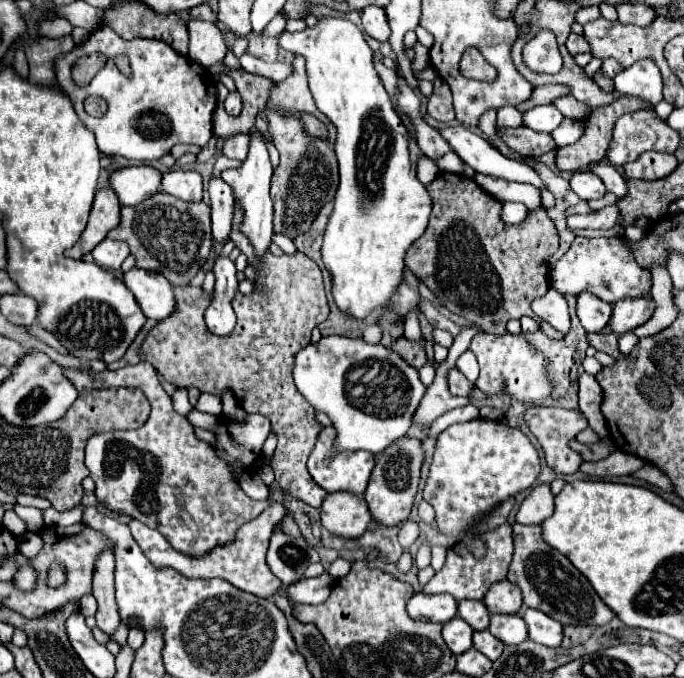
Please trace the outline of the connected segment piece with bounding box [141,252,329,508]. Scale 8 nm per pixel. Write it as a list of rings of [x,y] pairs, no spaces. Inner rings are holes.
[[[271,252],[265,254],[261,268],[265,272],[261,276],[263,284],[263,294],[253,292],[251,296],[243,296],[237,292],[233,300],[233,310],[237,314],[237,326],[235,330],[225,336],[217,338],[211,334],[205,326],[203,312],[207,304],[211,302],[211,296],[205,296],[201,288],[197,286],[185,286],[185,288],[175,288],[177,294],[177,312],[165,320],[161,320],[145,338],[143,348],[141,348],[141,360],[153,364],[153,368],[173,386],[177,388],[189,388],[195,386],[199,392],[209,392],[209,394],[221,394],[223,390],[231,390],[239,402],[239,406],[249,412],[249,414],[263,414],[271,420],[273,430],[277,432],[277,452],[273,454],[271,468],[275,472],[275,480],[281,490],[289,492],[297,500],[307,502],[313,508],[319,508],[327,492],[315,484],[315,480],[307,472],[307,458],[309,452],[315,446],[317,434],[321,432],[321,424],[315,420],[315,408],[297,392],[297,386],[293,384],[293,356],[305,348],[311,340],[311,330],[325,322],[329,316],[329,306],[325,298],[325,288],[323,288],[323,276],[319,266],[307,258],[305,254],[297,252],[295,256],[273,256]]]

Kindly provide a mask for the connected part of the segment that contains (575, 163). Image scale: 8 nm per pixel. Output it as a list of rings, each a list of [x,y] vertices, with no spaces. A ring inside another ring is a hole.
[[[617,98],[615,102],[607,104],[607,106],[601,106],[601,108],[591,108],[591,114],[585,118],[585,132],[583,136],[571,144],[571,146],[565,146],[565,148],[557,148],[557,158],[555,158],[555,164],[559,170],[571,170],[571,172],[577,172],[577,170],[583,170],[583,168],[589,168],[597,162],[601,162],[605,156],[607,156],[607,148],[609,148],[609,142],[611,142],[611,132],[613,132],[613,124],[619,116],[623,114],[629,114],[629,112],[637,112],[637,110],[647,110],[651,108],[649,102],[641,100],[641,98]]]

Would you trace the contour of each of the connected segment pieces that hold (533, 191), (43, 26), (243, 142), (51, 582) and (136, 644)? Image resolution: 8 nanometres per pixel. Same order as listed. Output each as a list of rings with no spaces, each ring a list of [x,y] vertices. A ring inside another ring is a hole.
[[[475,174],[473,180],[491,196],[497,200],[511,200],[511,202],[523,202],[527,208],[537,208],[541,204],[541,192],[531,184],[521,182],[509,182],[509,180],[497,180],[495,176]]]
[[[56,17],[52,20],[42,20],[39,23],[38,34],[49,38],[58,38],[66,34],[71,34],[73,26],[68,20]]]
[[[235,134],[235,136],[231,136],[231,138],[225,140],[223,154],[225,154],[227,158],[245,160],[247,148],[249,148],[249,134]]]
[[[53,562],[48,574],[48,585],[51,587],[59,587],[66,581],[66,572],[62,564]]]
[[[130,628],[127,636],[127,643],[132,649],[137,650],[141,647],[141,644],[143,644],[144,638],[145,633],[143,630]]]

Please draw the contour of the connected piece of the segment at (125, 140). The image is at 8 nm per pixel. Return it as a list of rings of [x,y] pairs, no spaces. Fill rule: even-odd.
[[[99,24],[89,34],[89,38],[85,42],[81,42],[79,46],[73,48],[73,52],[67,52],[65,56],[57,56],[57,62],[53,66],[55,66],[57,84],[73,100],[77,116],[95,134],[99,150],[103,154],[107,154],[107,156],[123,156],[123,158],[129,158],[129,160],[149,162],[149,160],[159,160],[161,156],[169,154],[169,150],[175,144],[195,144],[195,146],[203,148],[209,142],[209,138],[213,136],[213,112],[215,112],[215,106],[217,106],[217,88],[215,88],[213,74],[209,70],[205,70],[201,64],[193,62],[191,58],[177,54],[169,44],[165,44],[161,40],[155,40],[155,38],[135,38],[135,40],[125,42],[107,24]],[[91,52],[105,54],[107,56],[107,64],[93,78],[89,88],[79,88],[71,80],[71,66],[73,66],[73,62],[79,56],[85,56],[85,54],[91,54]],[[117,54],[127,54],[129,56],[129,60],[131,60],[131,76],[123,76],[119,72],[119,68],[115,66],[113,58]],[[87,96],[101,96],[107,102],[107,112],[101,118],[93,118],[93,116],[89,116],[83,110],[83,100]]]

